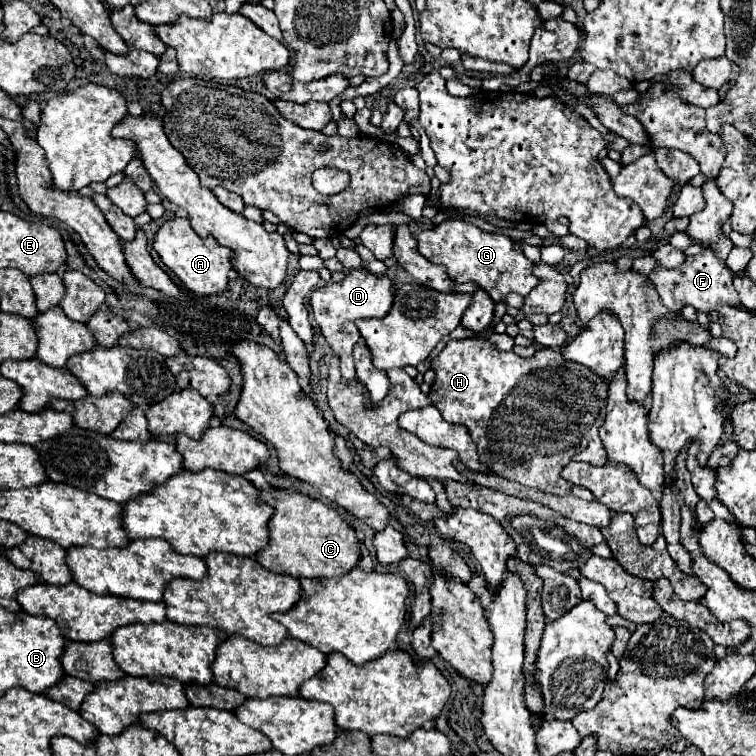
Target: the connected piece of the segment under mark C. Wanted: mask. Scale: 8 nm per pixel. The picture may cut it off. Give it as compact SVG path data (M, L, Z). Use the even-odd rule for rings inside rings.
M264 490L262 500L274 508L274 516L268 522L270 544L256 556L256 560L266 570L272 570L276 574L296 576L296 578L330 578L330 576L340 578L358 566L362 554L360 554L356 532L352 526L348 526L348 522L342 520L342 516L334 508L326 506L320 500L312 500L304 494L288 492L288 490Z

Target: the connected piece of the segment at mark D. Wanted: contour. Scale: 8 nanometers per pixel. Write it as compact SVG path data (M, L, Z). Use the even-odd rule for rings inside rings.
M356 268L346 272L344 280L338 284L326 284L324 288L318 288L312 292L310 306L314 310L314 320L318 322L326 342L332 346L332 350L340 356L340 370L346 380L354 378L354 358L352 348L360 340L356 320L360 318L374 318L374 316L386 316L390 312L390 306L394 304L394 282L388 276L372 274L364 268Z

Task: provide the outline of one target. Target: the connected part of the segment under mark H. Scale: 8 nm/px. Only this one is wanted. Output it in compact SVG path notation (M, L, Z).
M482 336L450 340L434 358L432 368L436 372L436 380L428 394L432 404L442 412L446 422L464 424L470 430L470 436L478 444L482 464L486 464L494 474L542 492L594 500L594 494L590 494L590 490L562 480L560 474L572 460L590 462L594 466L608 462L602 440L598 438L598 430L602 426L602 420L606 418L608 382L602 382L598 374L582 364L566 362L560 350L556 352L556 358L552 348L540 348L534 356L520 358L514 352L494 348Z

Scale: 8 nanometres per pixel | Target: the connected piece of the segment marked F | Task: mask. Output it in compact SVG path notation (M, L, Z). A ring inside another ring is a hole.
M704 248L696 256L688 256L686 262L680 264L678 268L666 270L666 266L656 266L648 274L648 278L656 286L660 298L662 298L662 304L670 312L678 312L688 304L694 306L698 312L704 312L704 314L720 308L724 304L740 306L740 296L738 296L738 292L734 290L734 284L732 284L734 272L726 266L726 262L718 262L718 256L710 248Z

